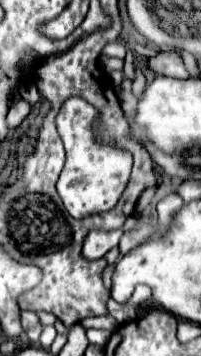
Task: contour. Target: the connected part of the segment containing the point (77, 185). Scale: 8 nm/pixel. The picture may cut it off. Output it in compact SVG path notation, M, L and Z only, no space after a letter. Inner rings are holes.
M79 102L75 106L75 114L77 114L77 120L73 124L69 124L71 128L67 128L67 124L63 124L63 120L57 122L57 132L59 132L65 152L67 152L65 168L57 180L57 192L59 192L67 212L73 218L83 218L93 212L111 210L115 206L115 202L121 198L121 192L127 186L133 158L125 150L95 142L93 122L97 118L97 110L91 104Z

